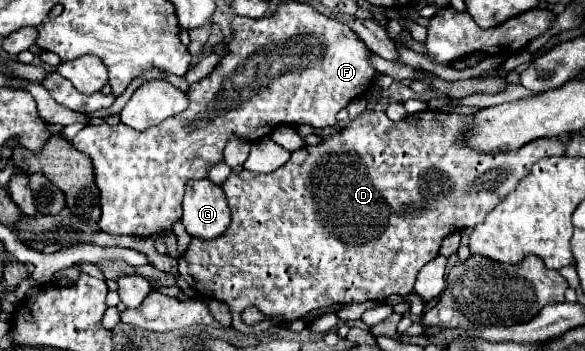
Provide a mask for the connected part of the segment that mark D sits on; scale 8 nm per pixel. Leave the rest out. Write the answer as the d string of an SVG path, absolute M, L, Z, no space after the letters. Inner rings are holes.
M424 110L418 114L410 114L400 122L392 122L384 112L364 112L364 116L350 120L346 128L340 128L336 134L322 138L320 144L304 146L304 148L292 152L288 164L280 166L276 172L268 172L268 174L254 174L248 170L242 170L240 174L232 172L228 176L228 180L222 184L228 204L230 204L230 210L232 210L232 222L230 222L228 230L212 240L192 238L184 256L178 258L178 274L200 296L228 304L230 312L232 312L232 328L240 334L266 332L266 330L274 328L276 324L288 324L296 318L304 318L310 310L316 310L316 308L348 306L348 304L366 302L366 300L384 300L392 294L400 294L400 296L412 294L414 280L416 280L420 268L438 256L440 244L448 234L458 232L462 228L474 228L476 224L480 224L486 218L486 214L492 212L494 206L498 202L502 202L516 188L518 180L530 172L534 162L538 162L540 158L546 158L546 156L562 156L564 154L562 138L538 138L538 140L524 144L522 148L518 148L514 152L510 152L510 150L502 150L502 152L474 150L468 144L464 144L466 132L470 132L472 122L474 122L474 116L460 116L460 114L452 114L452 112L440 112L440 110ZM246 306L258 306L266 318L258 326L246 326L240 320L240 314Z

